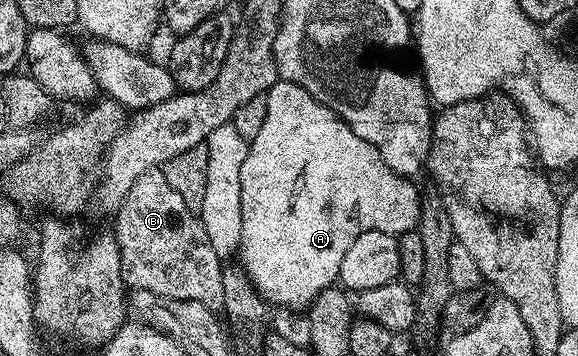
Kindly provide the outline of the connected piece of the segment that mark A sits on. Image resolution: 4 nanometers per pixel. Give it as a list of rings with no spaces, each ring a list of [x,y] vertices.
[[[278,81],[266,94],[266,121],[262,121],[258,137],[249,142],[246,161],[242,161],[242,241],[238,263],[265,304],[276,309],[304,309],[320,291],[339,280],[342,257],[362,233],[377,231],[399,237],[417,230],[422,191],[412,184],[415,182],[411,178],[394,173],[374,145],[362,141],[346,121],[310,97],[306,89]]]

